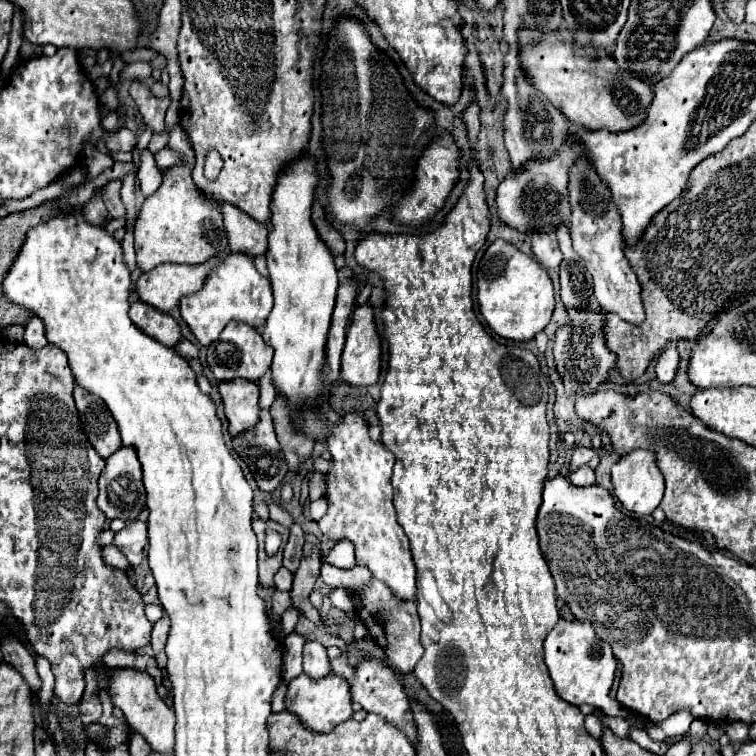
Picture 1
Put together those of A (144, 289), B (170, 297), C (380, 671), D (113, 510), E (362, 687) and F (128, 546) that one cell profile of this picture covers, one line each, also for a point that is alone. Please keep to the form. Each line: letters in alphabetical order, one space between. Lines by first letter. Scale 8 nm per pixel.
A B
C E
D
F

